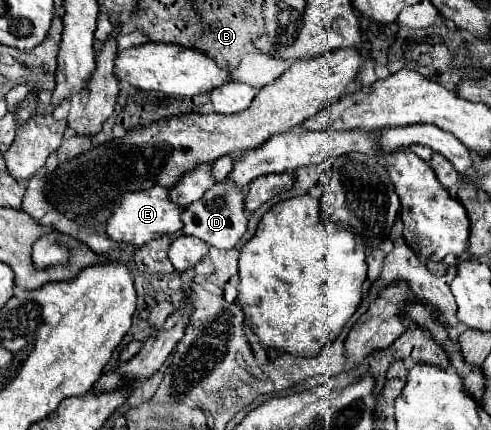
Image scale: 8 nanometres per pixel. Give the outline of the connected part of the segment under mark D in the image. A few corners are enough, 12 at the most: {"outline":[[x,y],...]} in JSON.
{"outline":[[219,182],[183,212],[183,234],[231,250],[245,192]]}

